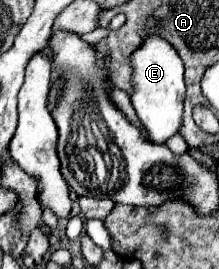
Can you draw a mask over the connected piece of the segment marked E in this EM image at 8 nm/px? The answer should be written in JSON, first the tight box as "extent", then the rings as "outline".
{"extent":[132,36,184,144],"outline":[[[150,36],[144,44],[132,54],[134,66],[134,94],[132,106],[136,110],[138,120],[142,122],[148,140],[154,144],[164,144],[168,138],[180,132],[182,112],[184,112],[184,64],[176,50],[162,38]]]}

